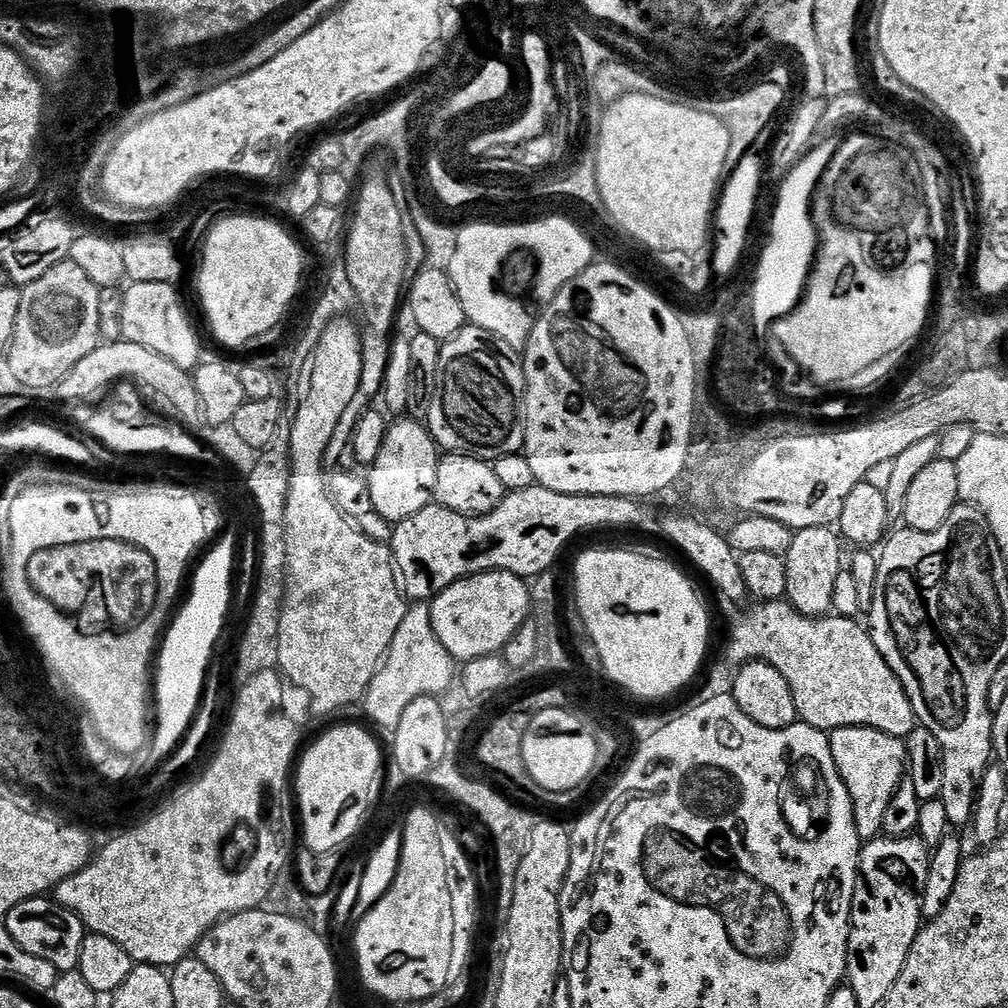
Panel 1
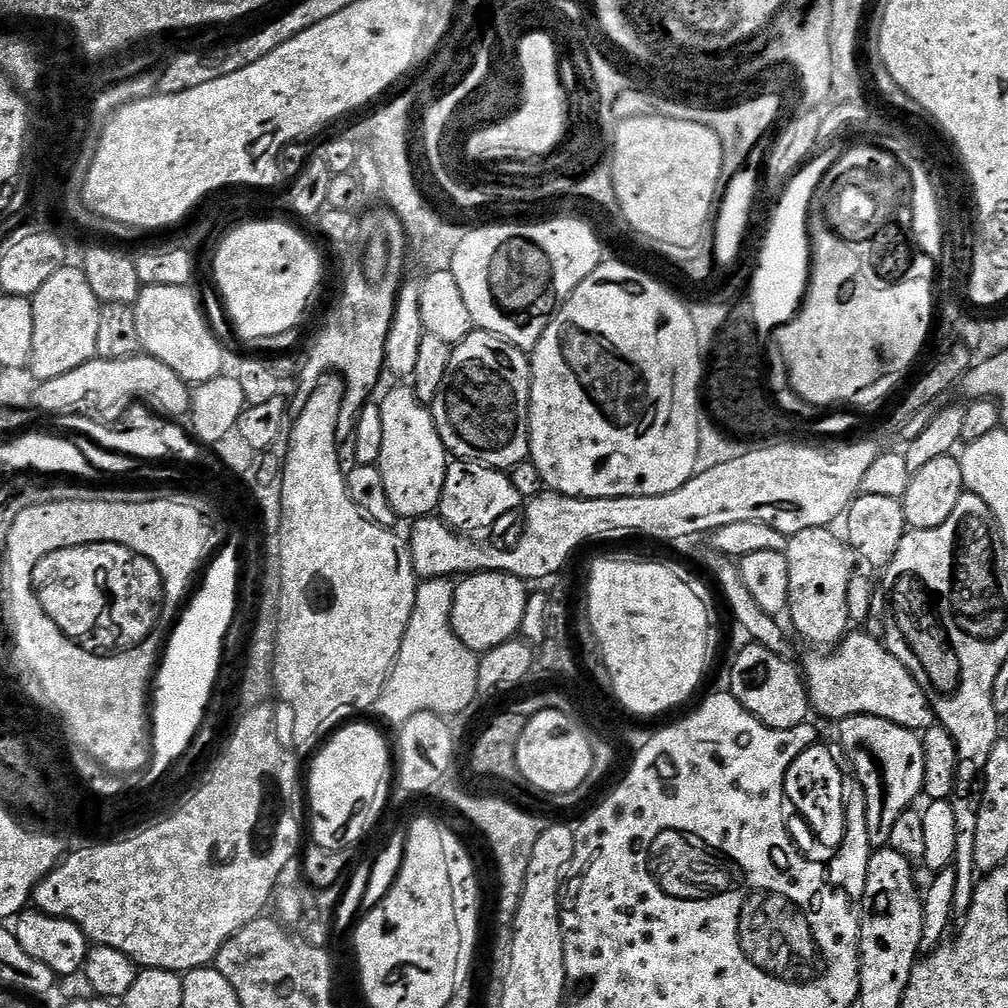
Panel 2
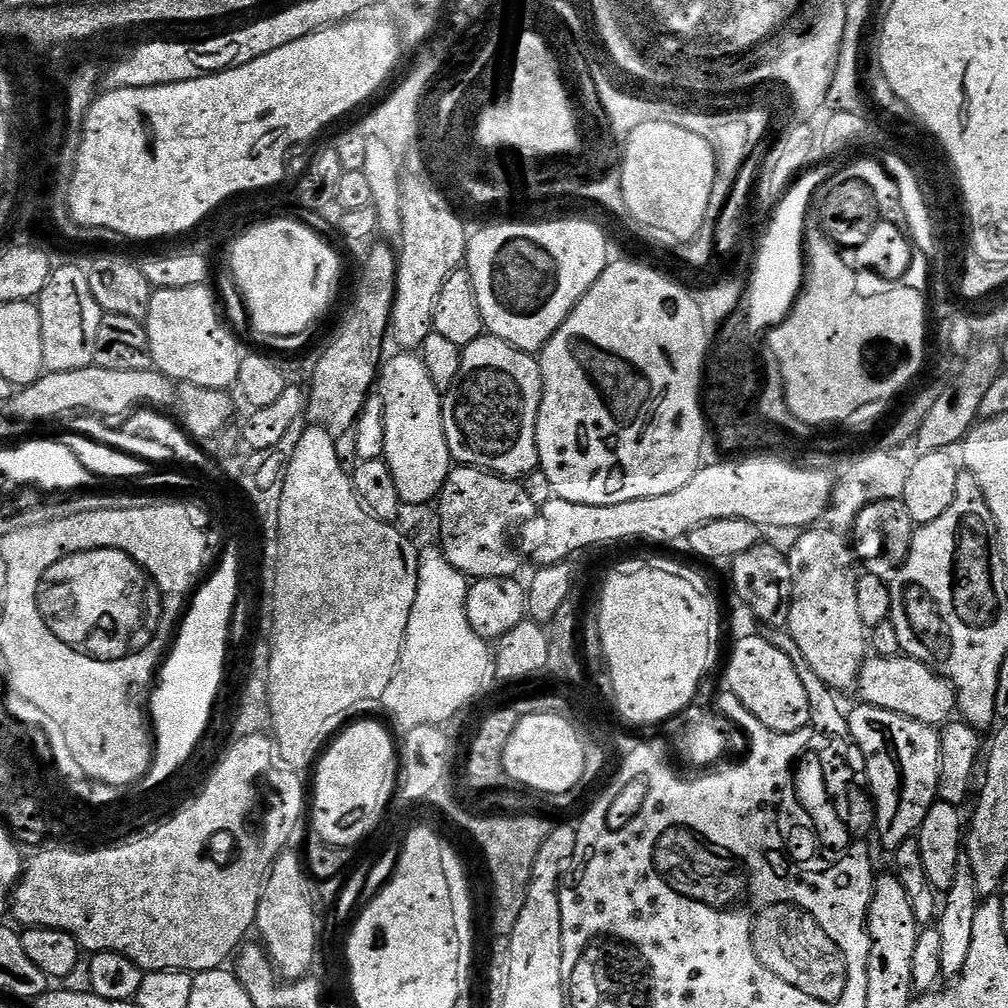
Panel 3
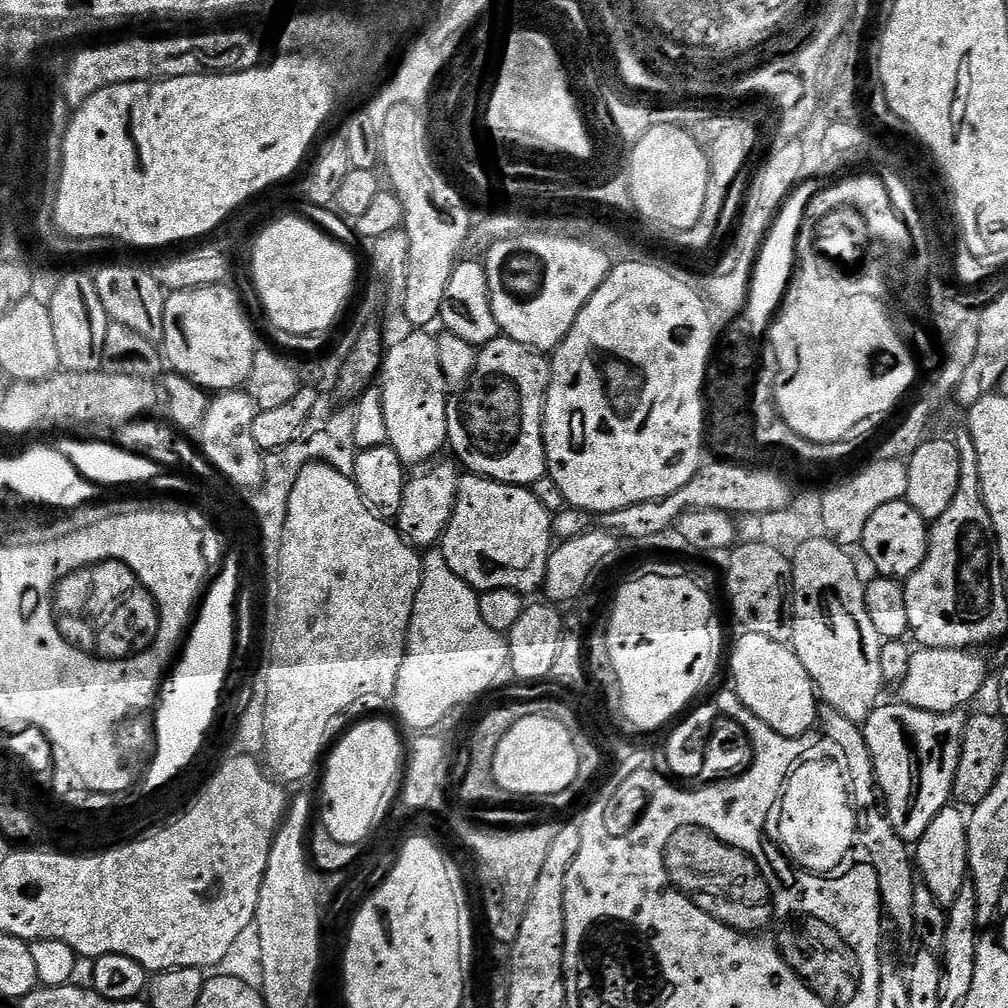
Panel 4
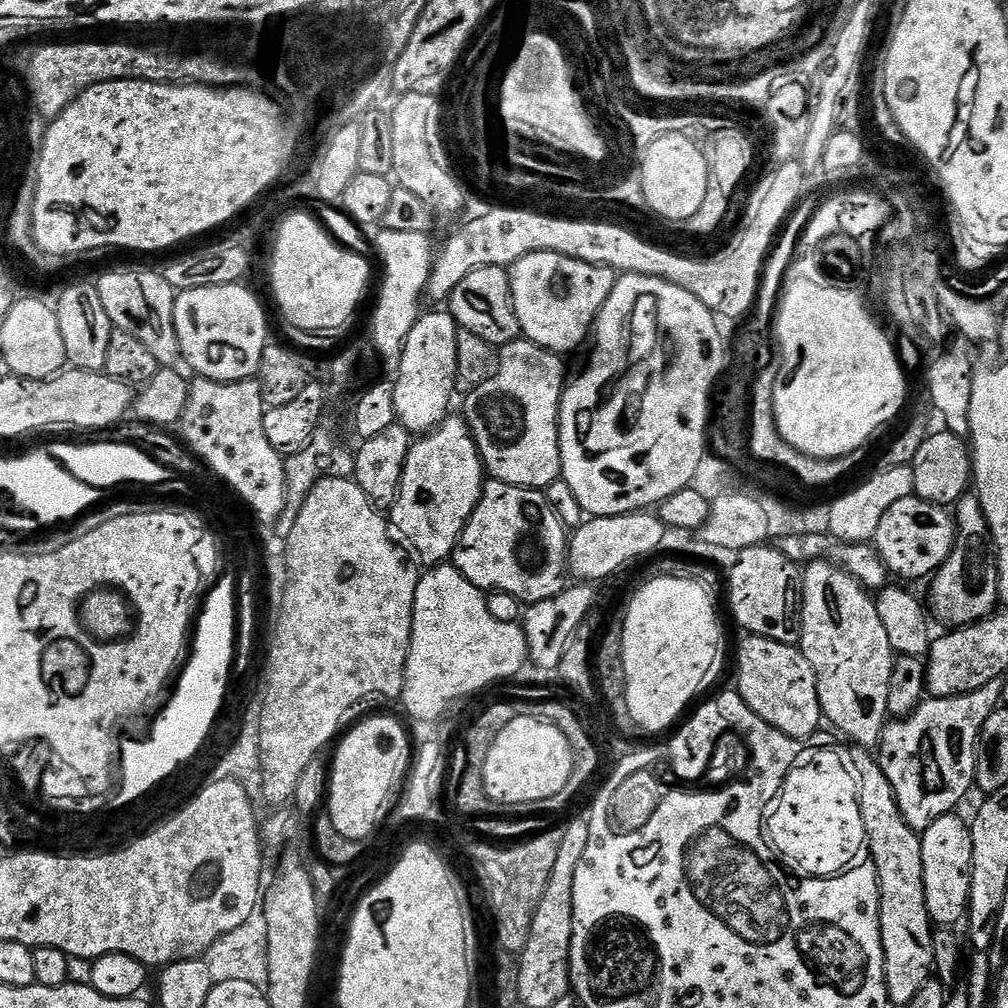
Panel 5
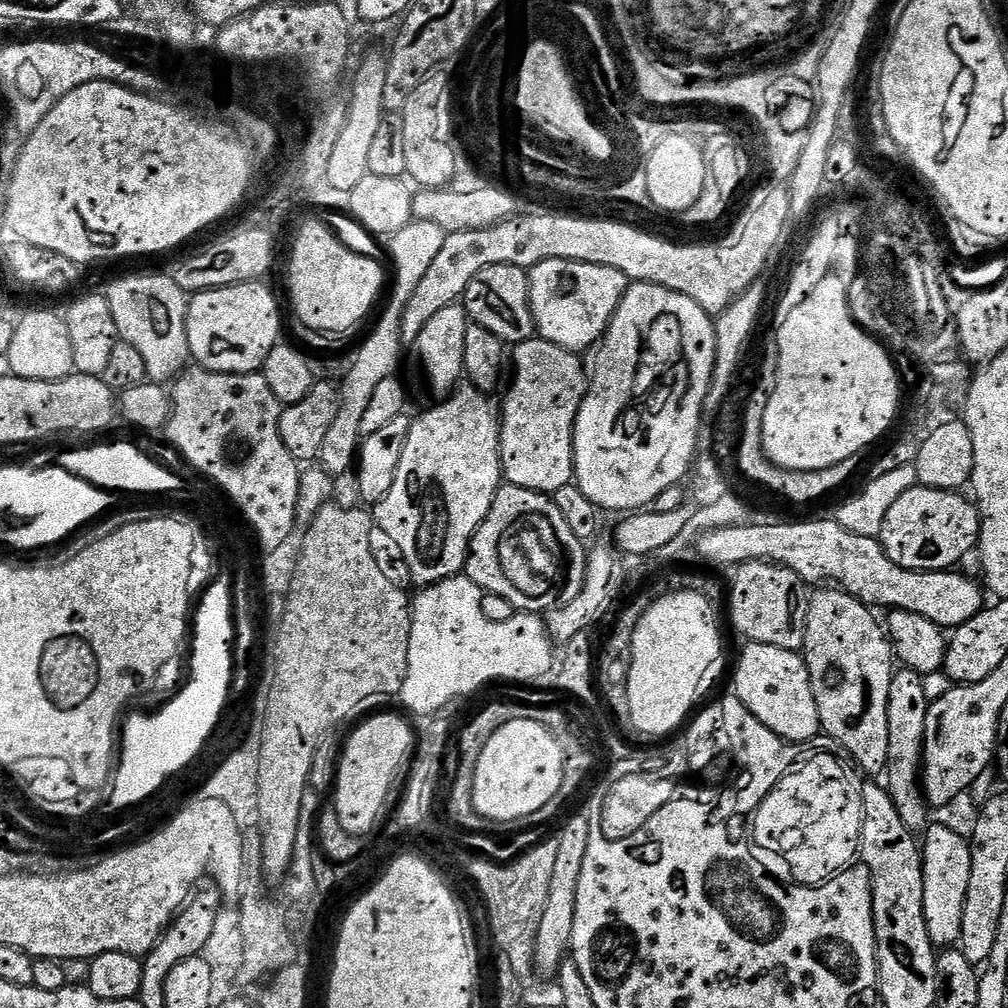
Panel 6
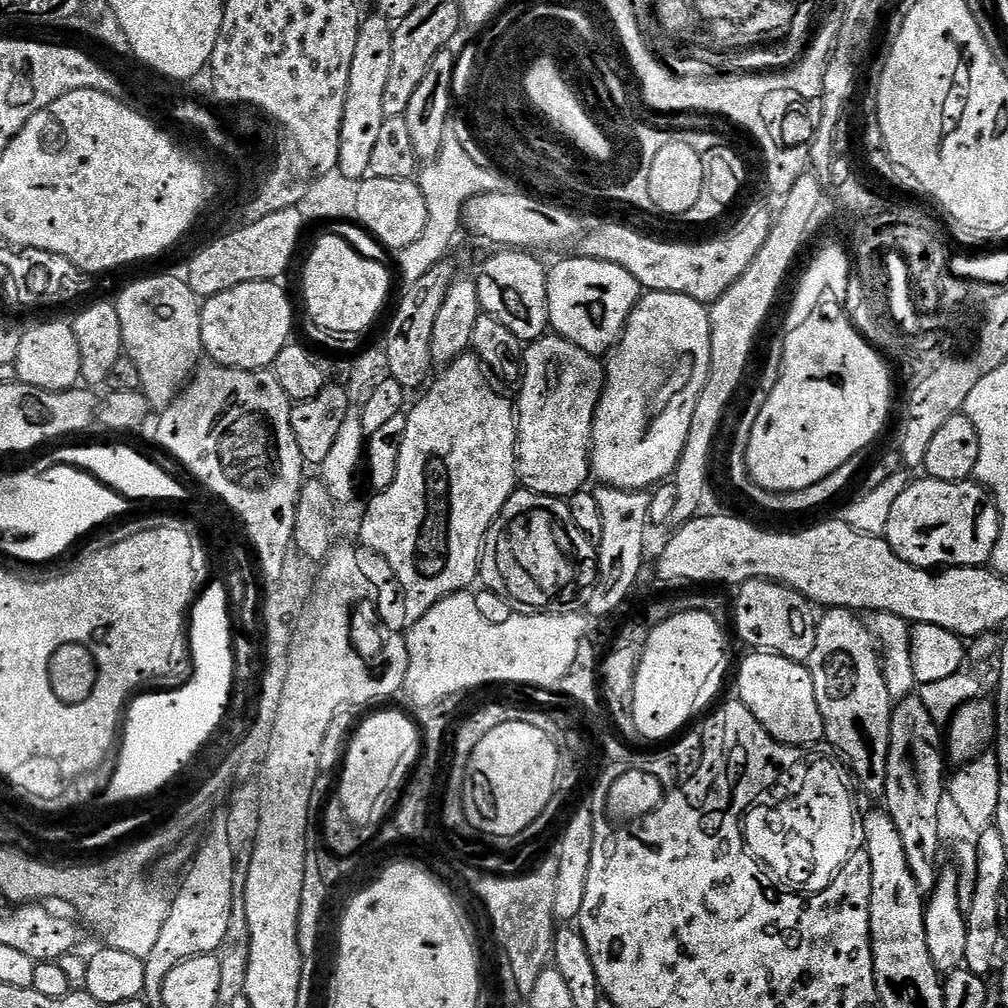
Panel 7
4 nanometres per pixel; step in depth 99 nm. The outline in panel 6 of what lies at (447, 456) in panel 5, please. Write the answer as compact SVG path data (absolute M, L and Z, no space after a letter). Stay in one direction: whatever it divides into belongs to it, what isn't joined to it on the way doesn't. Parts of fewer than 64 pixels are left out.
M460 386L455 389L447 398L441 399L440 404L433 406L429 412L424 412L419 417L413 419L410 426L410 438L406 438L406 450L402 450L402 462L398 462L398 474L394 474L394 486L390 486L390 494L382 498L374 505L374 524L380 528L396 543L398 551L404 555L404 560L408 563L408 572L412 575L412 580L416 586L427 586L437 584L451 576L461 575L465 571L468 563L468 554L472 546L472 539L482 526L486 514L490 514L490 506L494 506L494 498L498 494L502 483L502 469L500 467L500 418L497 405L492 405L487 395L479 389L471 386Z

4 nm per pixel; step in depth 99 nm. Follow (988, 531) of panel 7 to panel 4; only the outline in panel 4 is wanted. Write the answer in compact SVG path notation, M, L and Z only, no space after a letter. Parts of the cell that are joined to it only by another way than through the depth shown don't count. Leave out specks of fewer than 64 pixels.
M907 500L887 502L870 514L865 524L862 549L879 575L903 582L914 574L914 570L918 570L918 566L922 566L928 553L929 531L929 521L924 520Z

